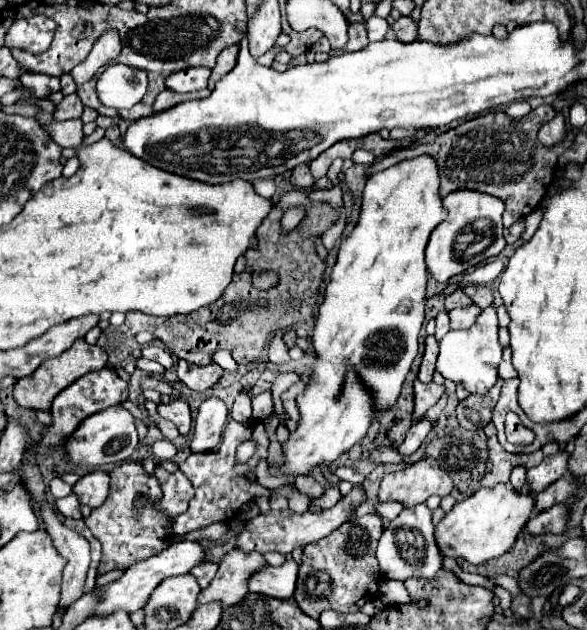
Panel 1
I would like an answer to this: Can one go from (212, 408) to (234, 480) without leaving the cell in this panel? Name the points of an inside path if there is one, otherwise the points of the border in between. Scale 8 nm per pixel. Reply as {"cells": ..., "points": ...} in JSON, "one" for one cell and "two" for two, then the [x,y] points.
{"cells":"two","points":[[192,454],[203,454],[208,453],[209,451],[214,451],[221,444],[223,431],[226,427],[226,424],[228,423]]}

